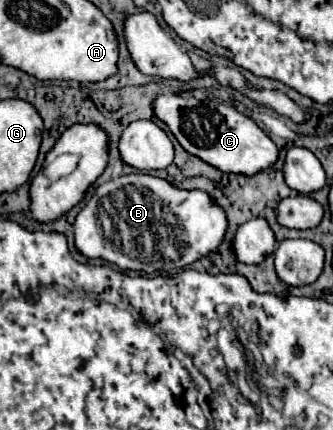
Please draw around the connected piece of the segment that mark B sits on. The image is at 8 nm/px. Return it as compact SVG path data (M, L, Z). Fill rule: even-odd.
M148 174L120 176L116 180L102 184L94 196L96 200L104 198L100 200L100 208L96 208L96 220L100 220L100 228L92 228L92 198L90 198L90 202L78 214L74 224L76 248L86 258L102 258L120 266L122 270L152 274L160 270L184 268L200 260L202 256L214 252L222 244L224 234L228 230L224 208L208 192L182 190L156 176Z

